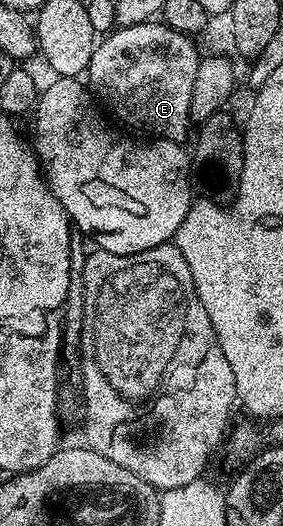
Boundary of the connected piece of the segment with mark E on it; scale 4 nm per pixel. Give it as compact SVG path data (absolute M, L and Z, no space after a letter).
M161 20L118 26L95 45L88 71L89 89L101 101L102 98L106 101L107 108L123 122L123 127L131 126L126 128L134 132L147 130L147 135L166 138L170 142L185 143L190 126L192 130L192 84L196 80L196 68L200 61L200 53L198 54L194 47L194 42L191 35L176 32Z

